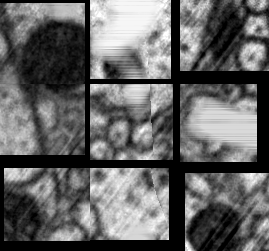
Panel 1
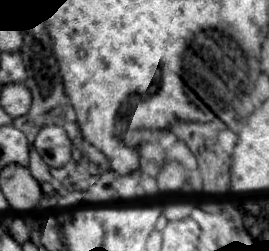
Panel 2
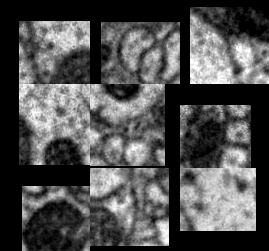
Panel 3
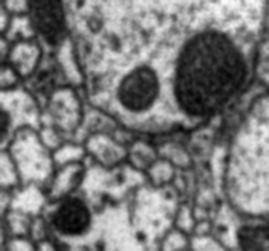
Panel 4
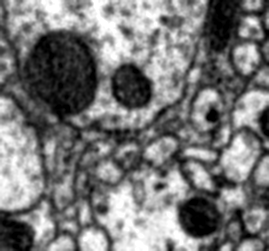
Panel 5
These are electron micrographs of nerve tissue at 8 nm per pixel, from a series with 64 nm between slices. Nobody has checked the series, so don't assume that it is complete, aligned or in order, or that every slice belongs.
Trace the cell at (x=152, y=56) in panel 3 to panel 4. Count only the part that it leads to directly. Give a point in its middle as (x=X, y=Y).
(x=49, y=137)

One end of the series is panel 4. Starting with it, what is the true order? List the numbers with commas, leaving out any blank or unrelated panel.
4, 5, 2, 1, 3

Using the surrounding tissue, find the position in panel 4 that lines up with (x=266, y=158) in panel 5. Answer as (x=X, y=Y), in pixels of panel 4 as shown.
(x=2, y=158)

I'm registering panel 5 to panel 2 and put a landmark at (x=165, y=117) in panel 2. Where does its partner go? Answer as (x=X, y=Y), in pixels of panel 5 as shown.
(x=112, y=120)

